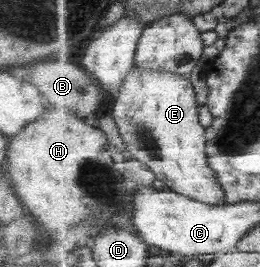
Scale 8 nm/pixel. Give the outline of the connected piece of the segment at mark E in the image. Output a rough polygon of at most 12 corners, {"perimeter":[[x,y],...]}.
{"perimeter":[[137,66],[111,114],[133,159],[211,206],[226,192],[190,79]]}

